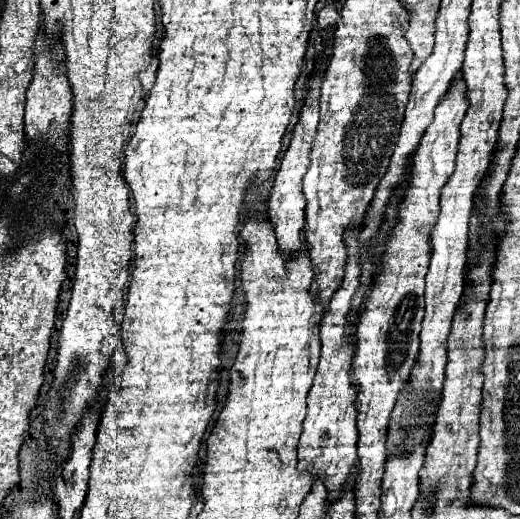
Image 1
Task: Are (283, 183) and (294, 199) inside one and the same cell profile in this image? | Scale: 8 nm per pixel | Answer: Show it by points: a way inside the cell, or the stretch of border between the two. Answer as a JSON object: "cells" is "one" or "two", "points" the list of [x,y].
{"cells":"one","points":[[293,188]]}

